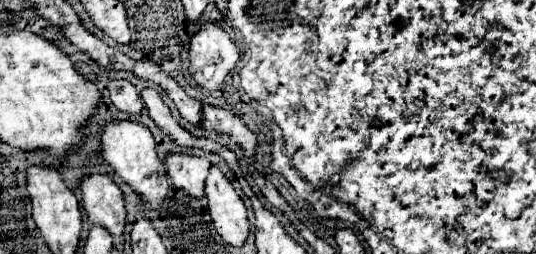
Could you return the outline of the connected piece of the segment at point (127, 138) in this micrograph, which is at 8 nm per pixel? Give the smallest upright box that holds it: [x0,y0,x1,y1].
[103,120,169,210]

